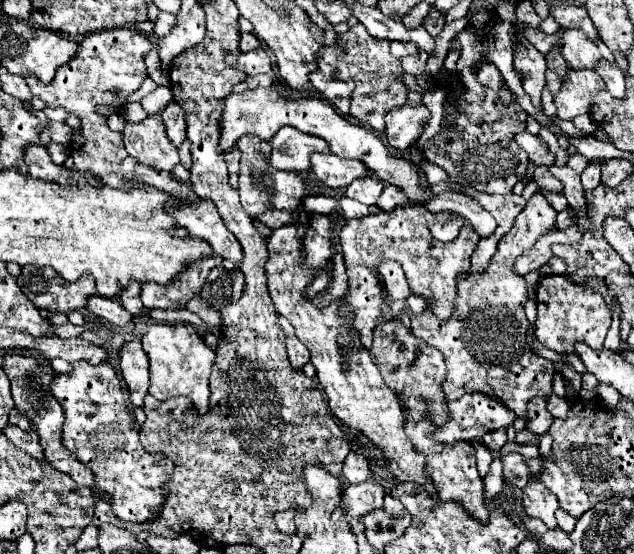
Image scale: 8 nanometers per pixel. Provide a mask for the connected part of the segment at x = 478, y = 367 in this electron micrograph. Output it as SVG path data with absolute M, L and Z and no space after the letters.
M536 192L516 216L512 230L500 238L488 268L484 272L468 270L468 274L460 274L454 318L444 322L436 318L428 306L422 314L412 316L414 336L444 354L446 378L442 382L442 392L448 402L458 400L464 394L484 392L502 400L516 416L526 416L526 404L532 396L548 396L552 392L552 362L536 356L526 344L530 324L524 314L524 304L528 292L524 278L514 274L512 266L524 250L530 250L542 234L552 230L554 220L556 210L540 192Z

